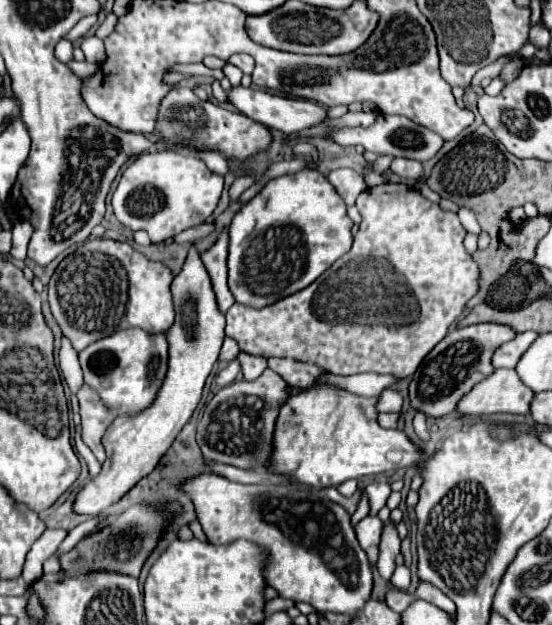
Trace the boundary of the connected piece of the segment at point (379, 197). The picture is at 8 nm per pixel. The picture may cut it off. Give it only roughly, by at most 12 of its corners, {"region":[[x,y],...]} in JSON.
{"region":[[367,188],[351,250],[225,336],[341,376],[411,376],[477,292],[465,228]]}

